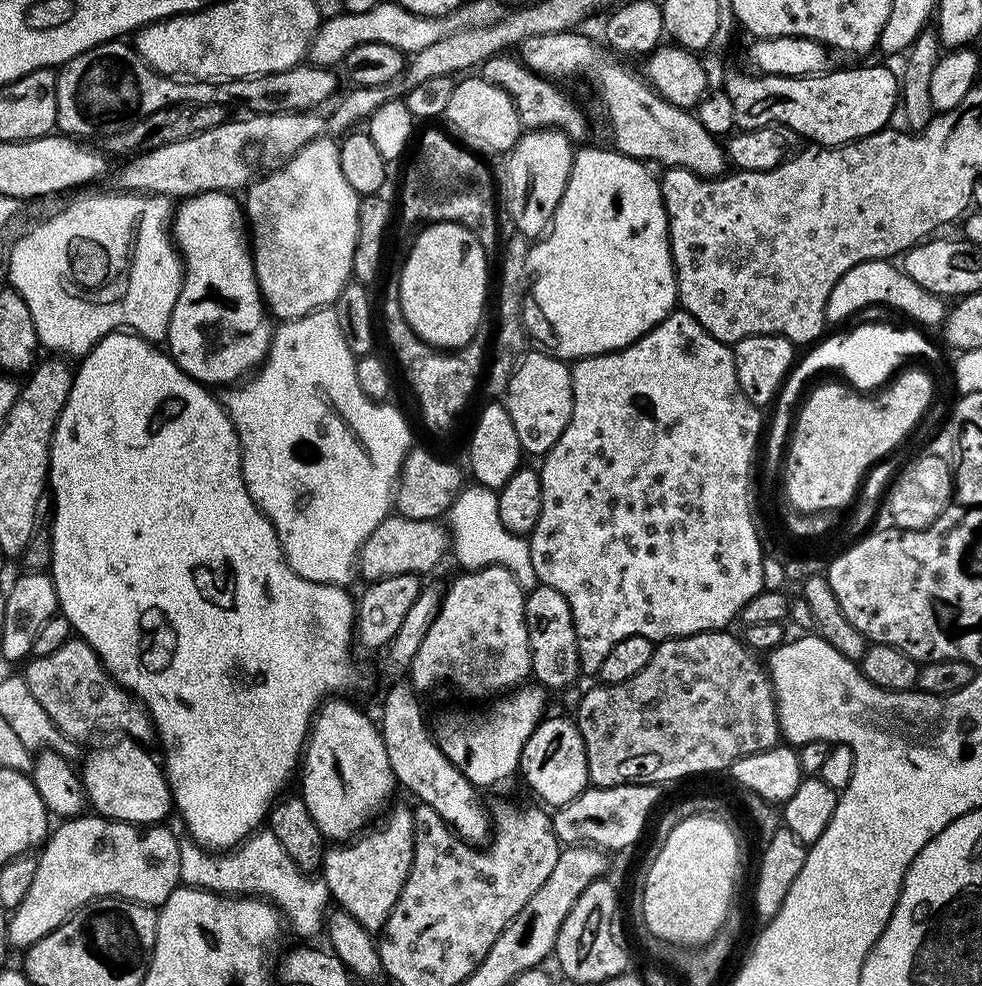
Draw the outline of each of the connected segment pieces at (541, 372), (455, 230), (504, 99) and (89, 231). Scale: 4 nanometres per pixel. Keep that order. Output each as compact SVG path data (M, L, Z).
M529 351L516 366L506 389L506 407L510 414L510 422L514 422L514 430L518 430L518 442L525 453L540 452L546 454L562 438L562 430L570 422L572 413L572 373L569 365L555 355L547 356L544 352Z
M428 224L421 227L404 260L404 269L400 272L400 305L406 322L426 343L441 350L459 350L472 340L477 339L480 319L484 316L484 299L488 296L488 260L489 253L474 238L470 230L461 224Z
M476 74L455 81L446 120L449 120L462 135L469 136L474 143L481 144L488 152L507 154L520 141L522 135L518 110L510 94L506 94L506 90L502 90L496 84L481 80Z
M111 190L105 196L84 196L81 200L76 200L73 204L65 206L61 212L56 212L53 216L45 218L41 224L36 224L16 245L12 248L12 253L8 256L8 276L11 287L26 298L26 306L30 306L30 314L34 318L34 330L38 330L38 338L41 345L52 354L59 354L65 358L83 358L87 356L95 344L104 336L109 336L111 332L121 330L131 330L139 334L145 340L160 342L168 335L168 323L170 314L174 310L174 302L178 302L180 287L184 281L184 266L182 257L170 235L170 221L174 215L174 204L167 196L149 196L147 194L137 194L135 192L125 192L123 190Z

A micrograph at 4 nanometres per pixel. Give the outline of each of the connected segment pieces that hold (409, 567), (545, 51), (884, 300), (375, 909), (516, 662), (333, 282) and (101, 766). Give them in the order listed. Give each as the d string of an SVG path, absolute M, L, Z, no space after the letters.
M390 514L366 538L366 542L360 548L358 553L358 572L365 576L365 581L373 582L386 578L392 578L394 575L410 575L412 573L425 574L431 568L436 568L440 564L440 559L450 548L450 533L443 523L436 520L415 520L406 518L399 514Z
M580 30L542 34L526 38L519 44L518 59L549 80L565 82L575 76L590 80L604 107L608 128L612 131L611 147L622 155L641 162L653 160L660 163L663 169L690 170L708 180L715 180L729 171L725 145L712 136L702 122L698 122L695 111L663 100L643 75L635 76L630 69L622 68L613 55L597 44L590 37L583 36Z
M871 260L846 270L846 274L842 274L842 278L838 278L838 286L834 286L834 290L830 290L830 298L826 302L824 311L825 321L844 320L847 316L852 316L855 312L870 307L871 304L889 304L890 307L905 312L910 319L917 320L917 322L912 321L917 325L943 325L946 315L945 301L941 297L935 296L930 290L922 290L922 286L918 286L918 282L914 282L914 278L910 278L897 265L896 268L894 265L895 263L887 260Z
M408 806L394 808L383 818L377 819L367 830L359 833L351 842L340 842L329 847L325 851L322 861L322 877L329 888L331 899L336 904L340 903L337 905L343 911L348 912L350 918L360 922L367 932L373 934L379 933L383 929L384 923L390 918L390 914L402 894L402 886L406 886L406 878L410 874L410 866L414 858L416 827L412 821L412 808Z
M497 564L489 568L464 570L459 574L461 576L452 585L447 585L438 618L434 618L434 626L430 626L426 638L422 638L422 646L418 646L418 654L414 654L410 683L420 694L449 684L454 691L461 692L472 700L487 701L489 698L507 694L513 688L519 688L532 676L530 638L526 634L524 613L526 592L518 586L510 570Z
M335 139L312 140L283 166L255 179L246 189L242 208L250 225L250 251L256 263L260 295L277 321L287 322L335 305L342 290L353 279L354 246L358 238L360 197L342 174L340 145Z
M127 738L117 741L113 748L96 748L89 756L87 753L79 765L80 780L84 783L84 794L91 811L107 820L141 826L156 826L167 821L164 819L168 811L173 811L174 805L161 761L157 757L155 760L143 743Z

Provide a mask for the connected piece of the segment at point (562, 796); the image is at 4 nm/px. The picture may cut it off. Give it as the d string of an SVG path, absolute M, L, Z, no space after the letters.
M551 716L541 720L530 738L526 738L518 772L521 777L524 775L529 790L541 800L537 801L555 810L574 802L574 798L578 798L578 794L589 787L590 781L586 766L586 742L582 742L575 719Z

